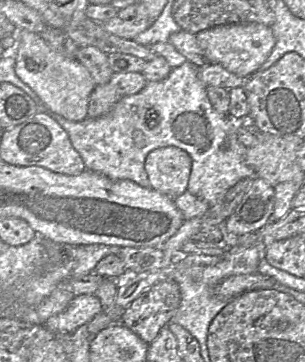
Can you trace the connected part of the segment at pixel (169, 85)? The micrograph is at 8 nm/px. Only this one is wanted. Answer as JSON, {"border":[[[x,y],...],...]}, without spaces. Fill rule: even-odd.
{"border":[[[192,62],[172,68],[167,78],[157,82],[147,82],[137,94],[123,97],[107,114],[82,121],[70,121],[49,113],[67,132],[75,150],[85,163],[86,170],[92,170],[114,180],[131,180],[141,187],[151,188],[144,163],[148,154],[158,148],[173,146],[187,152],[192,159],[192,169],[188,182],[188,191],[205,200],[210,207],[221,202],[227,192],[239,181],[255,176],[246,163],[247,148],[237,138],[233,119],[219,114],[211,105],[207,96],[207,87],[198,77],[198,66]],[[140,131],[144,134],[146,145],[139,148],[135,145],[133,134]]]}

